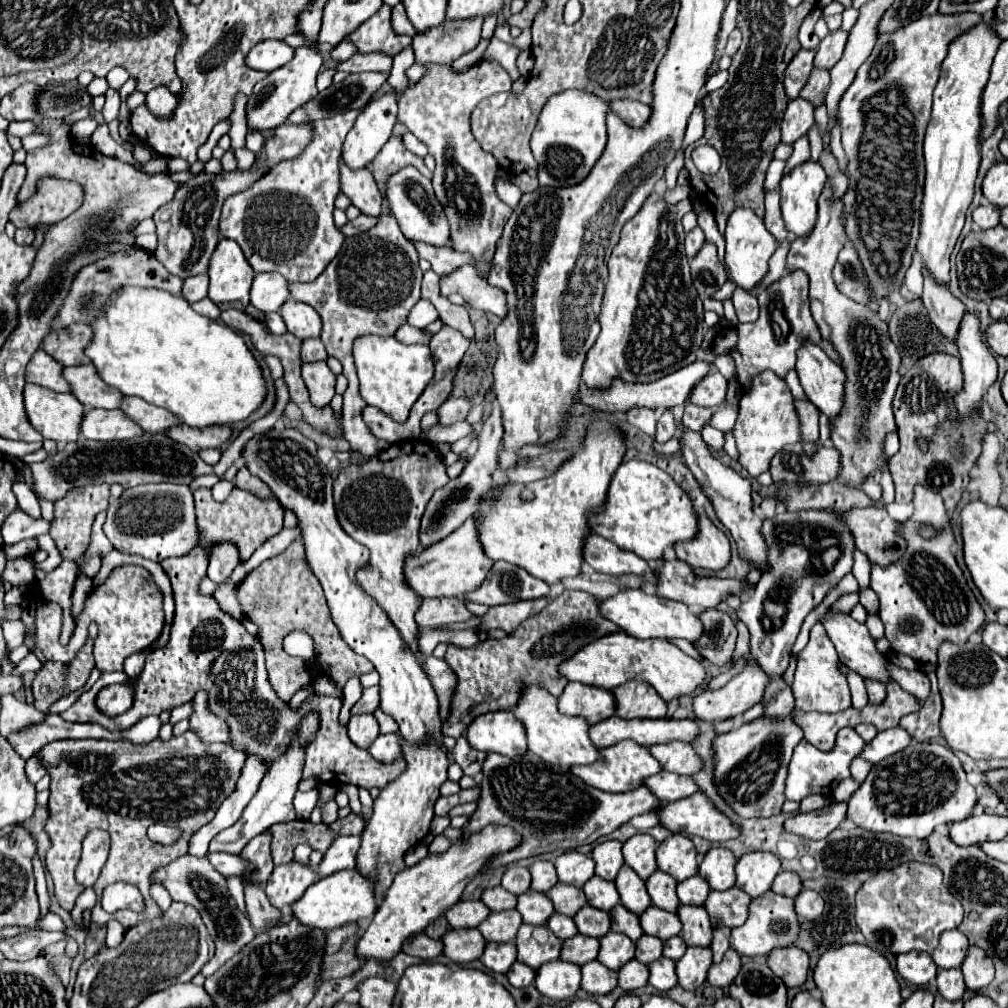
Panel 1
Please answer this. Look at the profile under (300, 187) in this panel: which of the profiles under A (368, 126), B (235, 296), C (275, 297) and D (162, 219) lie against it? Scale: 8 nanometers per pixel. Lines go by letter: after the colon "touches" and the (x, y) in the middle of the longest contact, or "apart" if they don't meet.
A: touches (347, 133)
B: touches (244, 255)
C: touches (277, 272)
D: touches (245, 188)

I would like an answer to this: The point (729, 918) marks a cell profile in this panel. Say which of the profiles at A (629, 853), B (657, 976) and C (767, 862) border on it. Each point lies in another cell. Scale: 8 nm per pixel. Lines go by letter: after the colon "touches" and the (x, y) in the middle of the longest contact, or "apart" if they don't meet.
A: apart
B: apart
C: touches (743, 891)

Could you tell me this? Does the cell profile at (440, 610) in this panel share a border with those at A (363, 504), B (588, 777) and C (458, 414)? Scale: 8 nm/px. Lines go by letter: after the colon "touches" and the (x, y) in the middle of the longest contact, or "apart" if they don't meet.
A: touches (415, 613)
B: apart
C: apart

